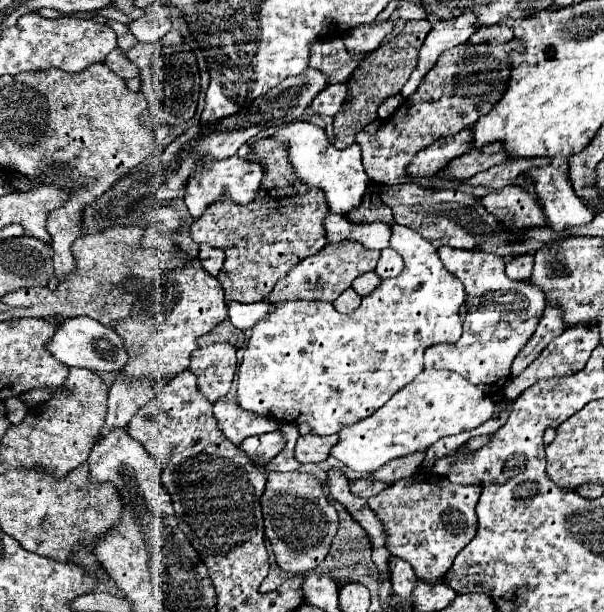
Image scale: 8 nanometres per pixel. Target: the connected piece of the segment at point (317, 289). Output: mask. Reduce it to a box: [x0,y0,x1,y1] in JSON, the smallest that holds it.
[269,240,379,302]

